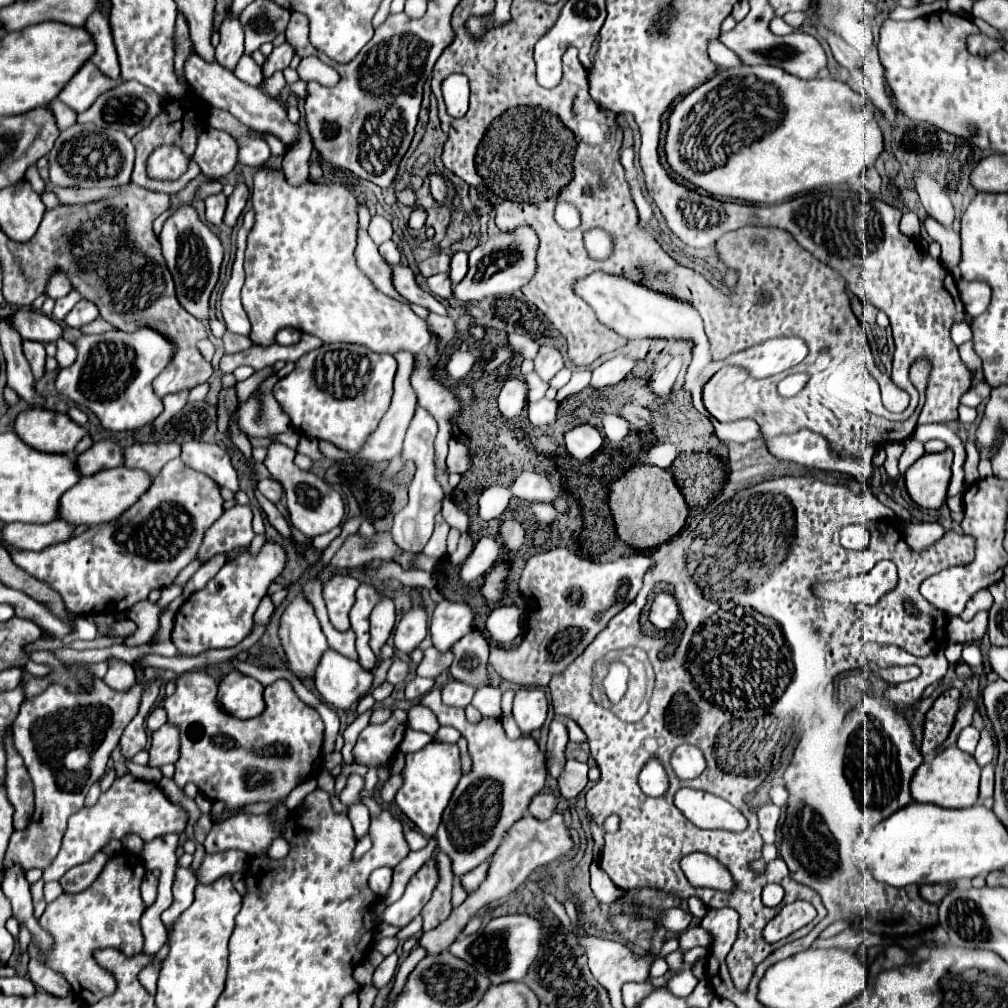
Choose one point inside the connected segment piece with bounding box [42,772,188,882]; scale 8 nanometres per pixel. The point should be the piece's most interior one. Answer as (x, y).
(130, 806)

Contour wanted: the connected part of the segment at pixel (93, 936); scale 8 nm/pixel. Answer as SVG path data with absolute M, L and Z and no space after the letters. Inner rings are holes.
M118 854L110 858L98 880L90 888L74 896L58 896L48 904L46 912L40 918L40 926L44 926L44 930L54 940L52 948L46 954L46 966L64 976L74 994L80 996L86 1004L96 1004L116 990L114 978L94 960L96 950L116 948L126 956L134 956L144 948L144 936L140 928L140 918L146 910L140 898L140 882L144 874L146 868L140 858ZM82 992L90 992L92 996L82 996Z

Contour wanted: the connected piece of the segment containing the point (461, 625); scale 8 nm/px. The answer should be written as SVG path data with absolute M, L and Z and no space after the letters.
M442 600L436 605L430 619L429 631L432 643L440 650L446 652L452 648L454 642L458 642L464 634L472 630L474 622L474 608L464 602L450 602Z

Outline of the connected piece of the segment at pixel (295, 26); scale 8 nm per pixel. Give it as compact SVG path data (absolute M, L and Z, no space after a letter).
M292 12L288 28L286 28L286 40L294 44L296 55L299 55L301 58L314 54L314 56L324 60L324 54L320 54L308 40L308 18L304 14Z

